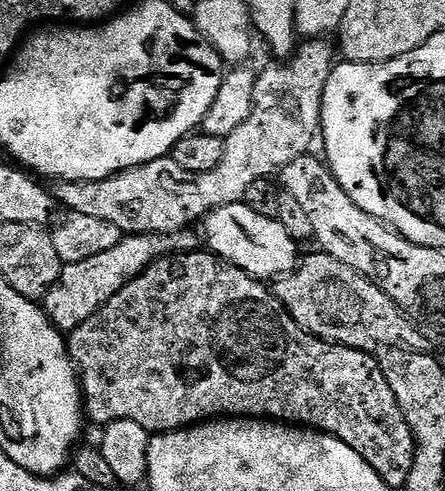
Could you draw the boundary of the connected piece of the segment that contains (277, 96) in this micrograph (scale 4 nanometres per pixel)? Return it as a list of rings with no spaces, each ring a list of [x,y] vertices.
[[[307,39],[307,40],[304,40],[302,44],[298,46],[298,48],[296,48],[295,52],[291,54],[289,59],[284,60],[282,63],[275,63],[275,64],[279,64],[279,65],[271,65],[268,67],[268,69],[262,70],[260,68],[258,70],[258,73],[255,79],[255,87],[253,91],[253,111],[249,115],[249,119],[245,119],[245,123],[241,123],[241,127],[237,127],[237,131],[233,131],[225,139],[225,159],[221,159],[220,165],[218,165],[218,167],[213,167],[213,171],[205,171],[204,173],[194,173],[193,171],[185,171],[185,167],[177,167],[177,163],[175,162],[175,160],[173,160],[171,156],[168,155],[166,157],[162,157],[161,159],[153,159],[149,163],[145,163],[141,167],[133,167],[132,169],[126,169],[126,171],[124,171],[123,173],[118,173],[117,175],[113,175],[109,179],[101,179],[100,181],[61,181],[61,182],[58,182],[58,184],[56,184],[53,189],[53,196],[56,202],[58,202],[58,204],[62,206],[62,208],[64,205],[64,207],[67,208],[67,211],[70,211],[71,213],[80,213],[81,215],[93,215],[93,219],[105,219],[105,223],[114,223],[116,227],[118,227],[118,229],[120,229],[120,231],[123,232],[123,234],[130,235],[133,233],[180,233],[180,231],[182,231],[183,229],[191,229],[192,226],[194,226],[193,224],[194,221],[195,221],[195,224],[202,222],[203,218],[206,217],[208,213],[212,213],[213,210],[220,209],[221,207],[225,207],[226,205],[232,205],[233,203],[237,203],[238,201],[242,201],[243,196],[245,195],[245,191],[249,191],[249,186],[252,183],[257,183],[258,181],[266,181],[268,179],[274,178],[276,175],[282,174],[283,169],[285,167],[289,167],[289,163],[293,163],[293,159],[301,159],[302,157],[306,157],[308,156],[308,154],[312,152],[312,150],[314,150],[314,149],[311,149],[314,147],[314,145],[316,148],[317,138],[320,136],[321,126],[323,124],[323,92],[325,91],[325,83],[329,83],[329,75],[332,73],[332,71],[334,71],[337,64],[337,49],[336,49],[336,46],[332,44],[330,40]]]

